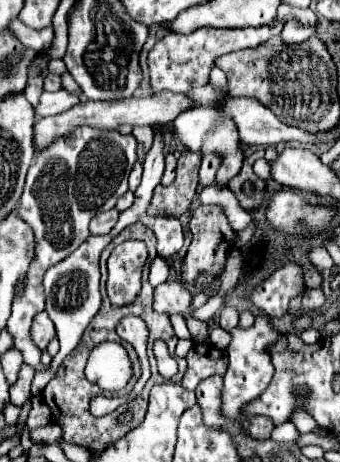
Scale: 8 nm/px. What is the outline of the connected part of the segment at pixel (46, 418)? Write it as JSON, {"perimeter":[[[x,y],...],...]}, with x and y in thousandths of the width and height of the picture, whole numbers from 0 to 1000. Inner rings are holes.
{"perimeter":[[[97,859],[97,885],[85,894],[79,924],[103,929],[103,924],[132,924],[144,916],[150,916],[150,885],[121,868],[121,859]]]}

